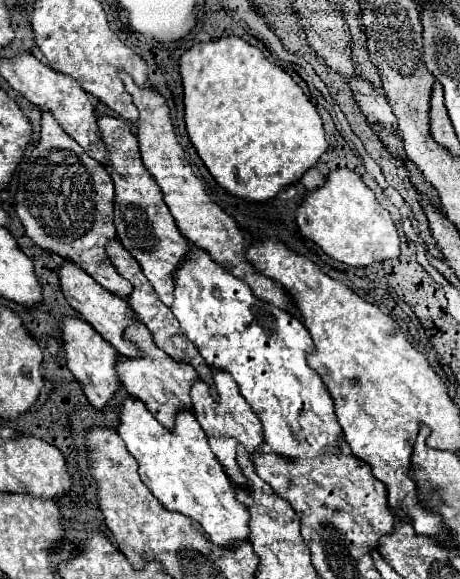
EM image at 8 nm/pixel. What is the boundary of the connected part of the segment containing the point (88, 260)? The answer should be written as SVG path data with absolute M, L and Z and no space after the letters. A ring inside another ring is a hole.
M43 113L41 139L19 171L17 215L41 249L57 253L65 261L77 263L101 287L121 299L131 295L133 285L123 279L109 261L105 247L115 239L113 225L113 181L105 167L91 159L55 121L51 113Z

